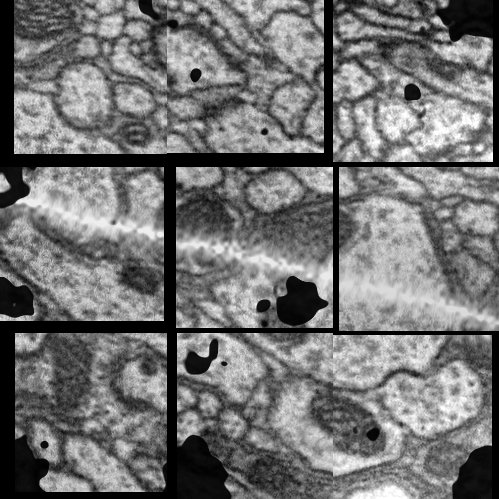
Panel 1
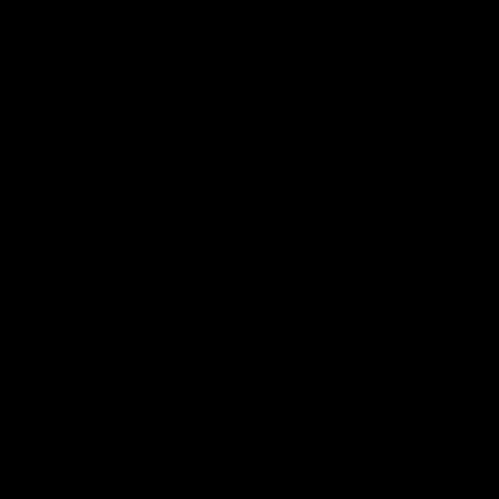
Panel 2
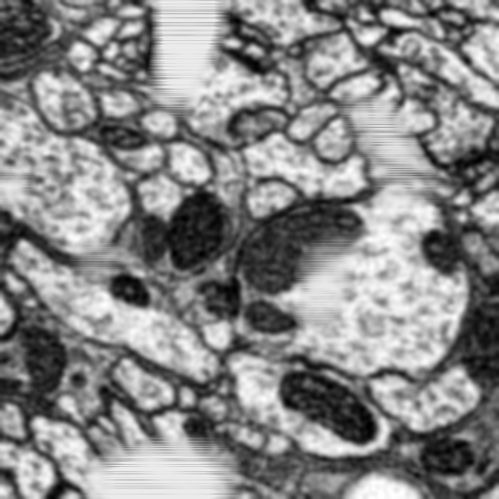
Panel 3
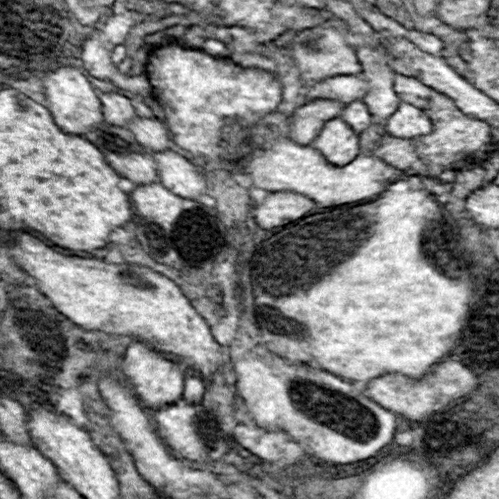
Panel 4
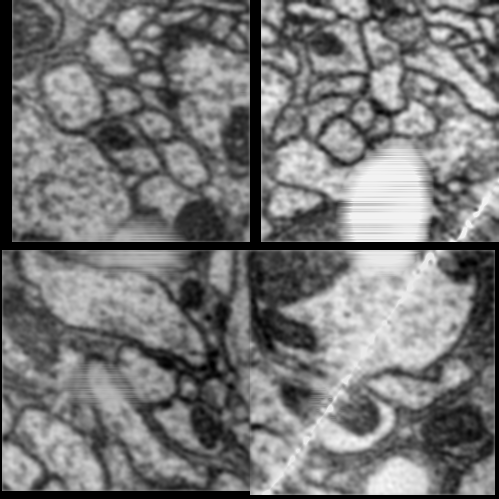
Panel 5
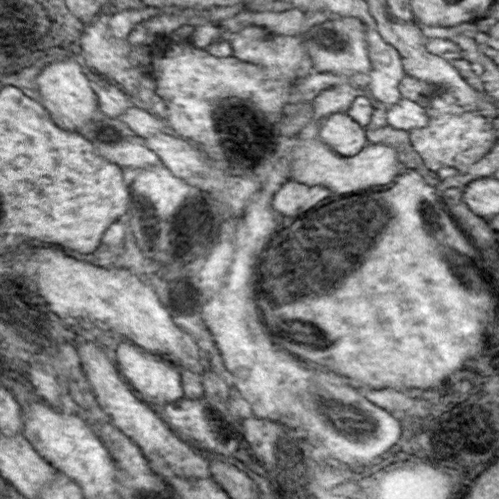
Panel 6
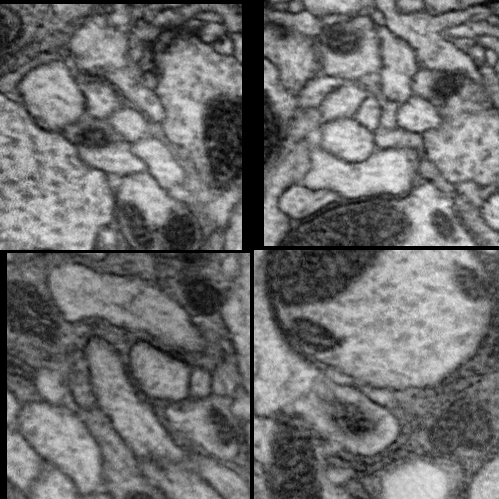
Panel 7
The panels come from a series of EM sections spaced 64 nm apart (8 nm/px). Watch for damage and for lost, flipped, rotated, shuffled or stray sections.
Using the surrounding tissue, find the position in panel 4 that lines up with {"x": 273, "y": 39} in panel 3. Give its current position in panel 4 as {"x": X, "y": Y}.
{"x": 251, "y": 35}

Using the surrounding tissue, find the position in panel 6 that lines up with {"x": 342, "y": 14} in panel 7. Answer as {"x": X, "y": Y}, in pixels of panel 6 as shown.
{"x": 334, "y": 13}

